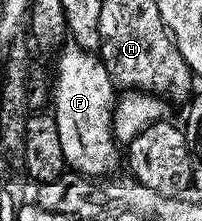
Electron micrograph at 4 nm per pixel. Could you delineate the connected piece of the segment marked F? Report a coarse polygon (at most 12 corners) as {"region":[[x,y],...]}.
{"region":[[96,53],[56,55],[51,113],[66,167],[109,176],[115,87]]}

